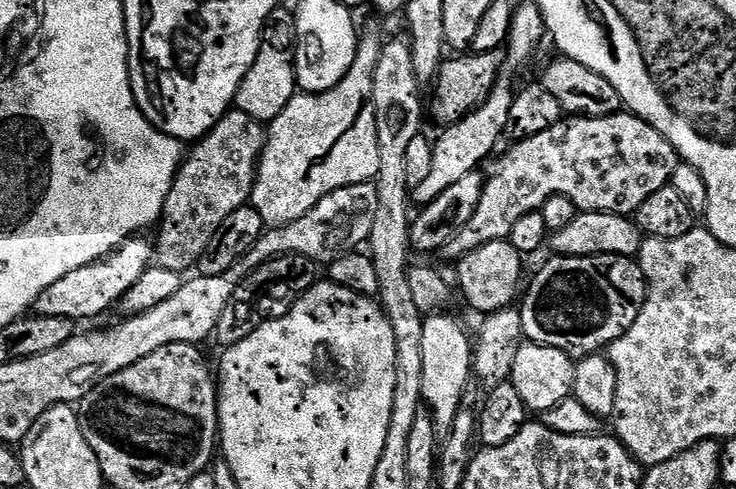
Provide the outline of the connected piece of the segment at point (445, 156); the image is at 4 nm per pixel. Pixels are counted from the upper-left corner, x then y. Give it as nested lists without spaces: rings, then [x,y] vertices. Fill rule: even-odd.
[[[501,78],[496,81],[496,86],[492,93],[488,95],[488,100],[478,110],[474,110],[462,122],[449,124],[443,129],[444,132],[440,137],[435,137],[432,145],[434,162],[430,166],[430,174],[422,186],[414,189],[414,200],[417,205],[427,206],[442,194],[442,190],[450,190],[454,182],[462,182],[466,174],[477,171],[481,167],[480,163],[491,154],[496,148],[499,140],[505,139],[504,131],[506,130],[506,118],[510,118],[510,106],[514,87],[507,78]]]

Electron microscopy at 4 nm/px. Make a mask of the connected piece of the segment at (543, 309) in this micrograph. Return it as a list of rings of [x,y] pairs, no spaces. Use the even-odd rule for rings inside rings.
[[[553,255],[551,259],[541,266],[540,273],[533,278],[529,288],[527,285],[523,293],[518,311],[525,337],[534,344],[554,346],[554,350],[562,350],[573,358],[604,352],[608,345],[613,344],[622,334],[626,334],[630,326],[634,326],[648,297],[648,284],[644,280],[639,263],[626,256]]]

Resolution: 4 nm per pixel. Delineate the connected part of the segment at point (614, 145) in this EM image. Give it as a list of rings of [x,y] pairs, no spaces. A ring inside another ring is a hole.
[[[627,110],[602,118],[569,115],[550,126],[550,130],[542,130],[542,134],[534,134],[534,138],[513,143],[511,147],[501,158],[496,173],[485,179],[482,202],[478,202],[474,218],[466,222],[462,234],[458,234],[443,248],[442,256],[446,259],[459,262],[466,254],[478,250],[478,246],[507,240],[510,230],[514,230],[523,216],[541,211],[545,202],[555,196],[570,198],[570,202],[574,202],[580,212],[613,212],[619,216],[631,217],[642,206],[642,202],[650,198],[650,194],[669,187],[678,163],[676,148],[670,146],[667,138],[658,134],[654,126]]]

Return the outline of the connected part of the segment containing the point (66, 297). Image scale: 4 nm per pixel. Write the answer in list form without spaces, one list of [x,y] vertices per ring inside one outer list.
[[[133,238],[126,241],[121,248],[111,252],[102,260],[95,260],[93,264],[82,266],[78,270],[70,270],[66,278],[58,278],[54,286],[46,286],[42,294],[38,294],[34,305],[35,315],[46,318],[66,318],[83,322],[100,316],[119,305],[122,294],[146,274],[148,268],[154,264],[154,244],[151,239]]]

